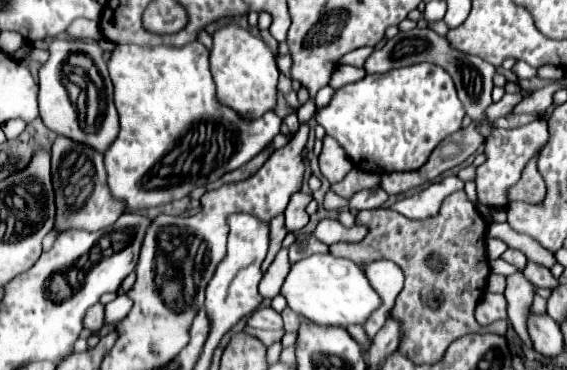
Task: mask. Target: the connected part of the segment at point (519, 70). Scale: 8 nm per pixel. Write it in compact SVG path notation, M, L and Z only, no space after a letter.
M517 61L517 63L513 65L513 73L515 73L519 79L531 79L531 77L537 75L537 69L531 67L531 65L527 65L525 61Z

